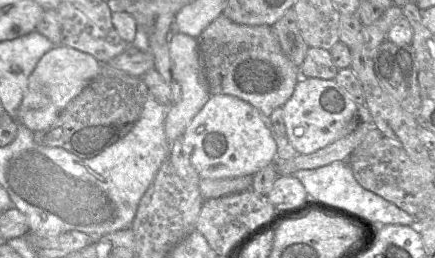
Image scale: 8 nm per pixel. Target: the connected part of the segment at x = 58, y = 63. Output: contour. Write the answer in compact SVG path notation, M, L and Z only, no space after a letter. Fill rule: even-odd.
M55 45L45 53L29 76L27 89L17 112L17 123L25 125L32 132L52 125L60 112L100 72L102 63L89 53Z

